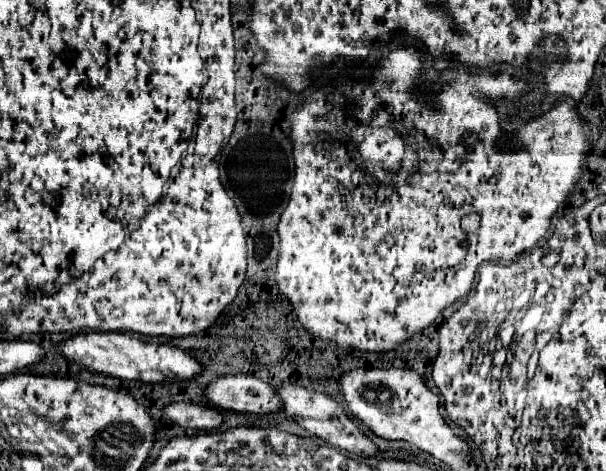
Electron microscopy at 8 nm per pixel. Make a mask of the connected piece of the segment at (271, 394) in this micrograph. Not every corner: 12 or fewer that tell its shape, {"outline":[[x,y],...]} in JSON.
{"outline":[[253,376],[205,388],[211,406],[239,414],[281,414],[275,386]]}

